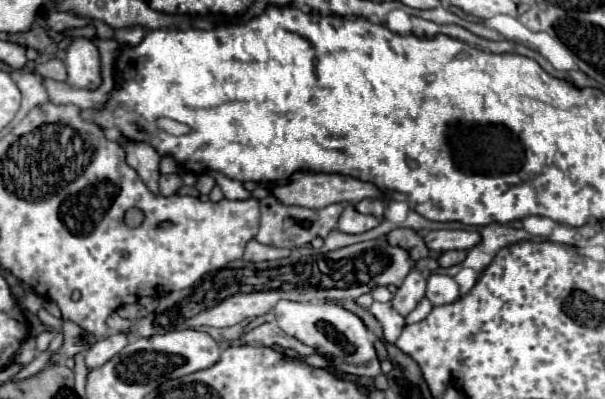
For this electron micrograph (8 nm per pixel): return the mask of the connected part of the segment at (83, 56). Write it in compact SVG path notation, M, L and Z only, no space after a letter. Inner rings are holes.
M74 37L66 47L66 69L70 63L68 85L96 89L100 83L100 55L96 45L86 37Z

